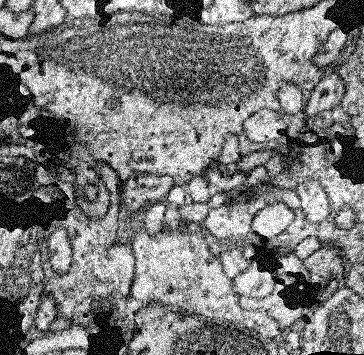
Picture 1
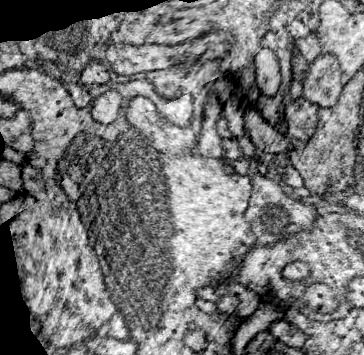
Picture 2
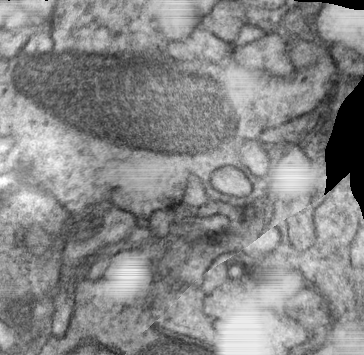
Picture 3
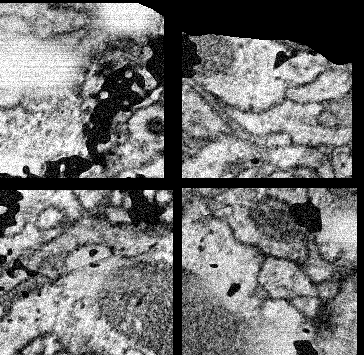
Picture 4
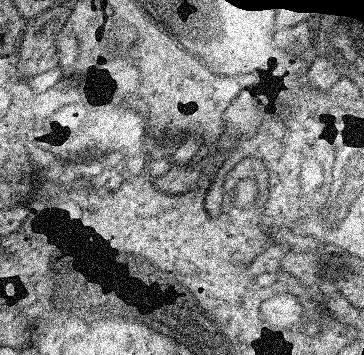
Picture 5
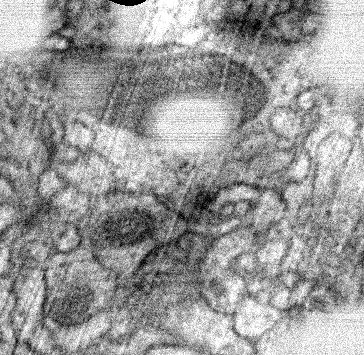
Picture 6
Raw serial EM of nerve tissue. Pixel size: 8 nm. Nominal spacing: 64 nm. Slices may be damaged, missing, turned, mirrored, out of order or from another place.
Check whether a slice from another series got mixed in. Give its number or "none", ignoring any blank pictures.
none

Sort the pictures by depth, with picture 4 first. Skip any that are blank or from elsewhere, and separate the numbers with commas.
4, 6, 2, 3, 1, 5

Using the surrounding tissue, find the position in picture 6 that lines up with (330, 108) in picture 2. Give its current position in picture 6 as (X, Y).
(232, 327)

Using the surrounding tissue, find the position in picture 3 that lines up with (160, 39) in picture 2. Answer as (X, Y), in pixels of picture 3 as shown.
(324, 206)

